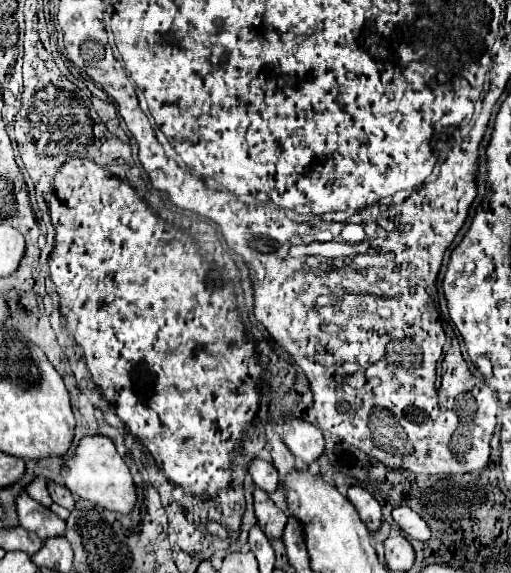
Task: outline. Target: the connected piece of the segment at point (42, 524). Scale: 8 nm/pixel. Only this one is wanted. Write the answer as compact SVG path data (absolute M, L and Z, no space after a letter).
M22 491L16 499L16 509L18 509L18 521L24 529L36 533L40 539L46 537L58 537L64 533L66 525L64 521L52 513L48 507L44 507L42 503L34 501L26 491Z

